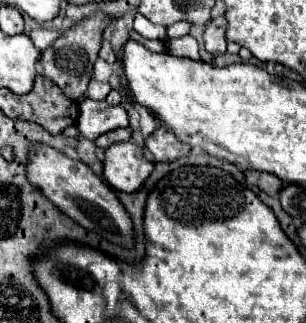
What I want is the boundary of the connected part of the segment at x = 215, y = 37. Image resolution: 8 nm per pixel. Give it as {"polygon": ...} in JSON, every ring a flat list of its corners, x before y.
{"polygon":[[215,17,207,27,205,27,205,49,213,55,223,55,227,51,227,19,225,17]]}

